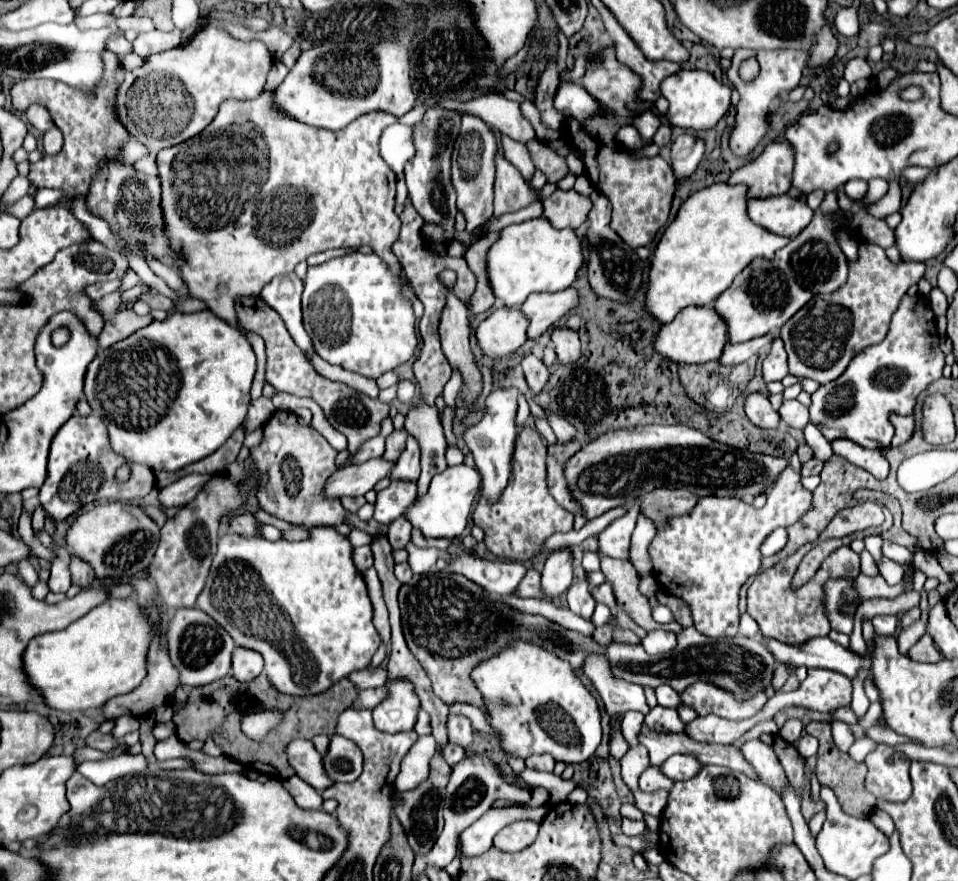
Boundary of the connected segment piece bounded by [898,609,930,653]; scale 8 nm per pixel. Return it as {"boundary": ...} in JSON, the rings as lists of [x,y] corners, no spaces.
{"boundary":[[[924,609],[924,611],[922,611],[922,617],[920,617],[918,621],[914,621],[908,629],[904,629],[904,631],[898,635],[898,647],[900,647],[902,653],[908,653],[908,649],[926,633],[928,615],[930,615],[930,611]]]}

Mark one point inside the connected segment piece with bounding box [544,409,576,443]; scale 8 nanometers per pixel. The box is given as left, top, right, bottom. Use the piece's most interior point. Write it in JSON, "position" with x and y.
{"position":[564,431]}

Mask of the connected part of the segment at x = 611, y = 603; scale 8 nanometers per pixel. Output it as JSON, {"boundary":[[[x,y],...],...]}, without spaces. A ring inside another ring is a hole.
{"boundary":[[[604,581],[604,583],[598,585],[598,587],[592,587],[590,593],[592,593],[594,601],[598,601],[598,603],[606,603],[606,605],[610,607],[612,615],[618,611],[616,601],[614,601],[614,595],[612,595],[612,585],[608,585],[608,581]]]}

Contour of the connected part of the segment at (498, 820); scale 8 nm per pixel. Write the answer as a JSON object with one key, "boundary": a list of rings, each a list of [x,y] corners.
{"boundary":[[[502,807],[502,809],[490,809],[486,811],[478,821],[474,821],[464,833],[460,835],[462,841],[462,853],[472,857],[472,855],[482,855],[492,847],[494,835],[506,827],[512,821],[518,819],[532,819],[532,821],[542,821],[546,813],[546,807],[540,809],[522,809],[522,807]]]}

